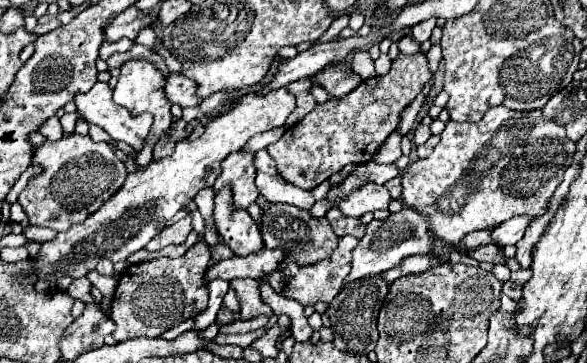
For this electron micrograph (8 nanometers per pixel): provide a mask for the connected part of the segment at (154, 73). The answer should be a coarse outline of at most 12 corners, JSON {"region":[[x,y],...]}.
{"region":[[145,59],[121,65],[113,101],[133,117],[153,115],[135,155],[141,169],[153,161],[159,137],[173,121],[163,75]]}

